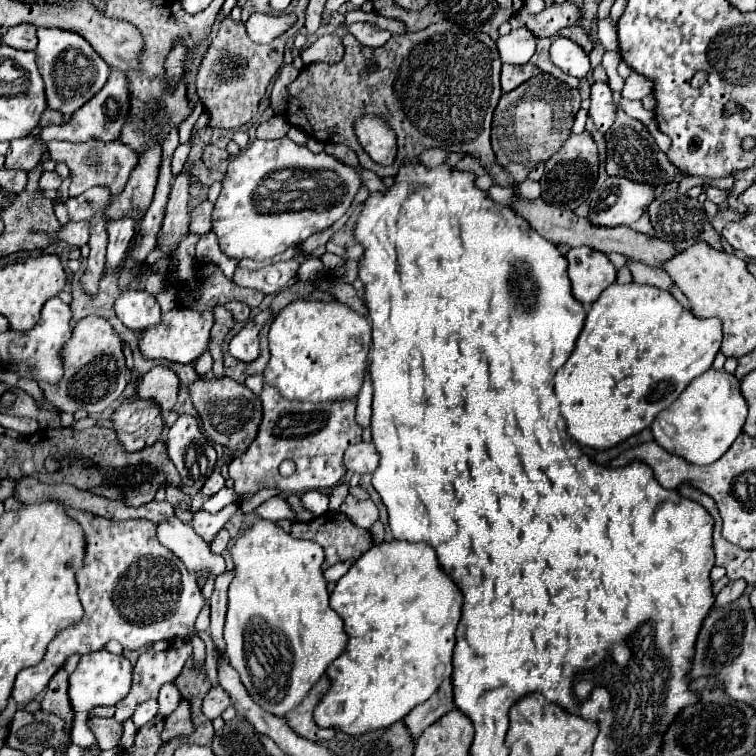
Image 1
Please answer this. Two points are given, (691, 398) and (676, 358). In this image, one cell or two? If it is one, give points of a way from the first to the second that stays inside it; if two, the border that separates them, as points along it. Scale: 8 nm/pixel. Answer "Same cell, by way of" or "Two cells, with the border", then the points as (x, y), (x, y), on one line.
Two cells, with the border (649, 428), (657, 415), (670, 405), (673, 405), (674, 401), (678, 400), (678, 397), (696, 377), (702, 376), (712, 368)

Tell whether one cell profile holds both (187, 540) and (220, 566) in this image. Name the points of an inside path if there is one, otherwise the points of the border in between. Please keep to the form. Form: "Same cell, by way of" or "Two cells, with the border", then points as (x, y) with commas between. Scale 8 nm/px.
Same cell, by way of (201, 551)

